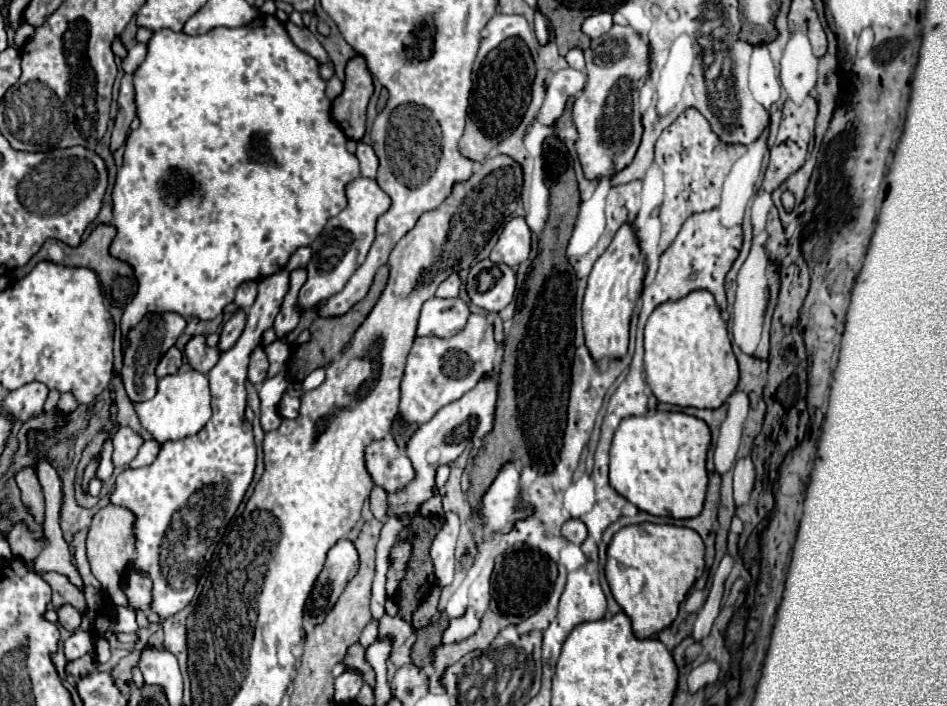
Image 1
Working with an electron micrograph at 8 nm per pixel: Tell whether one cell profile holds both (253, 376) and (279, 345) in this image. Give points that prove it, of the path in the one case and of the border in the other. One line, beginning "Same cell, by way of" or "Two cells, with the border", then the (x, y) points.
Two cells, with the border (264, 347), (269, 362), (269, 368), (268, 373), (266, 374), (266, 379)

